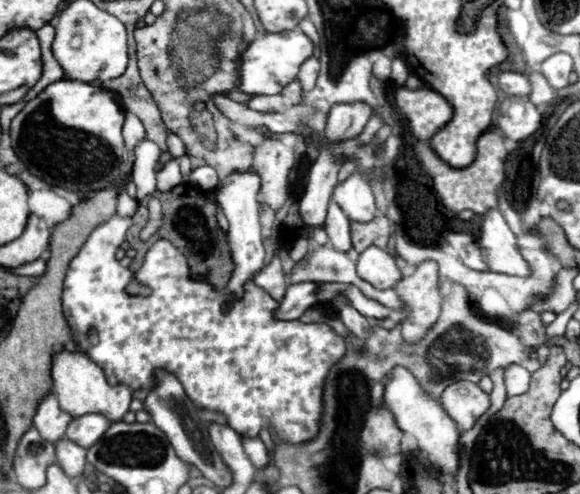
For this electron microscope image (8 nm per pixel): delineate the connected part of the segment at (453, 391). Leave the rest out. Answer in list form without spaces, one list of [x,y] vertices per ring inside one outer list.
[[[456,380],[448,384],[440,396],[440,402],[448,416],[462,428],[470,430],[474,422],[490,408],[490,398],[478,384],[468,380]]]

